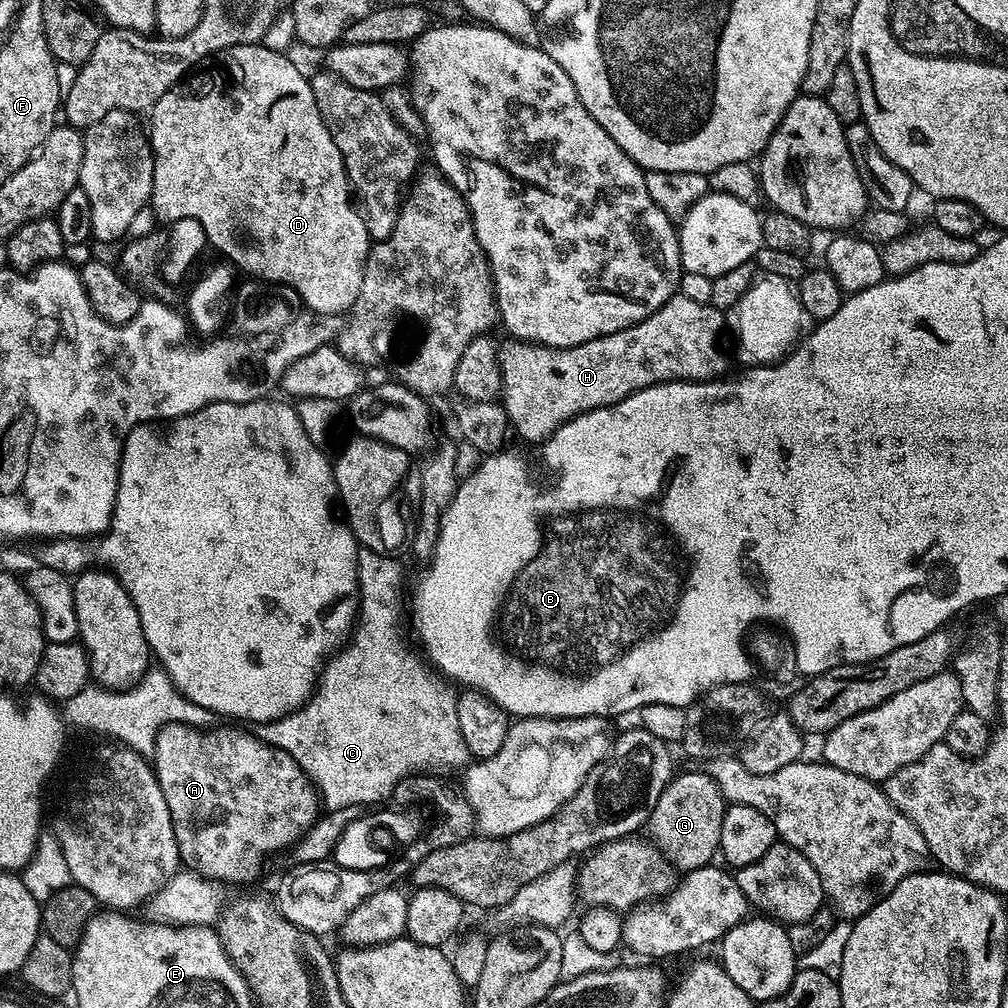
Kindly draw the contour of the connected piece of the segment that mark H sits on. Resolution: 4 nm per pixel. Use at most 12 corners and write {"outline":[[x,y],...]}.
{"outline":[[674,295],[573,348],[498,348],[524,442],[671,380],[715,380],[725,313]]}

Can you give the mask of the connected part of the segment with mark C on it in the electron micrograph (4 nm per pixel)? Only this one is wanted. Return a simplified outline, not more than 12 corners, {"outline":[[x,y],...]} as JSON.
{"outline":[[357,547],[352,641],[258,728],[325,809],[467,765],[457,693],[396,645],[404,572]]}

